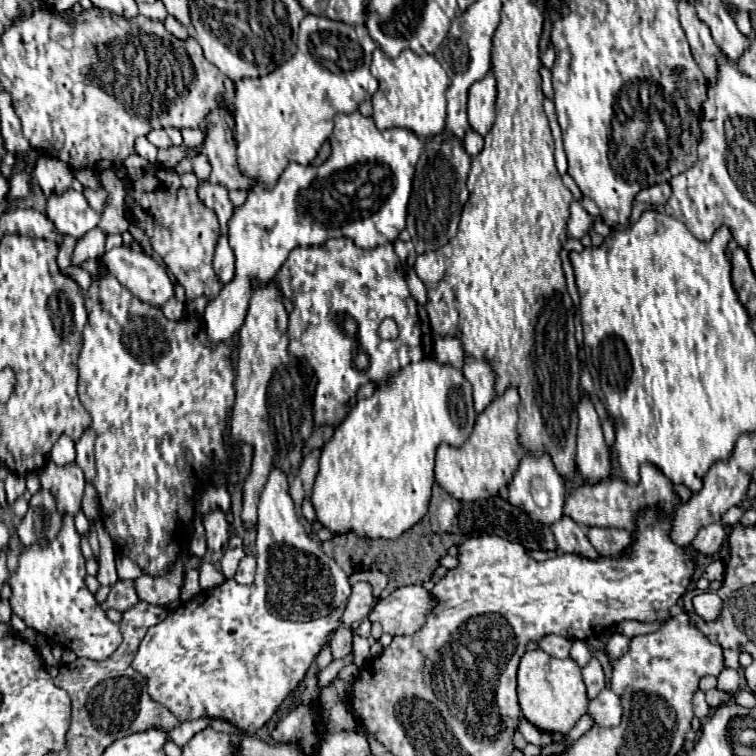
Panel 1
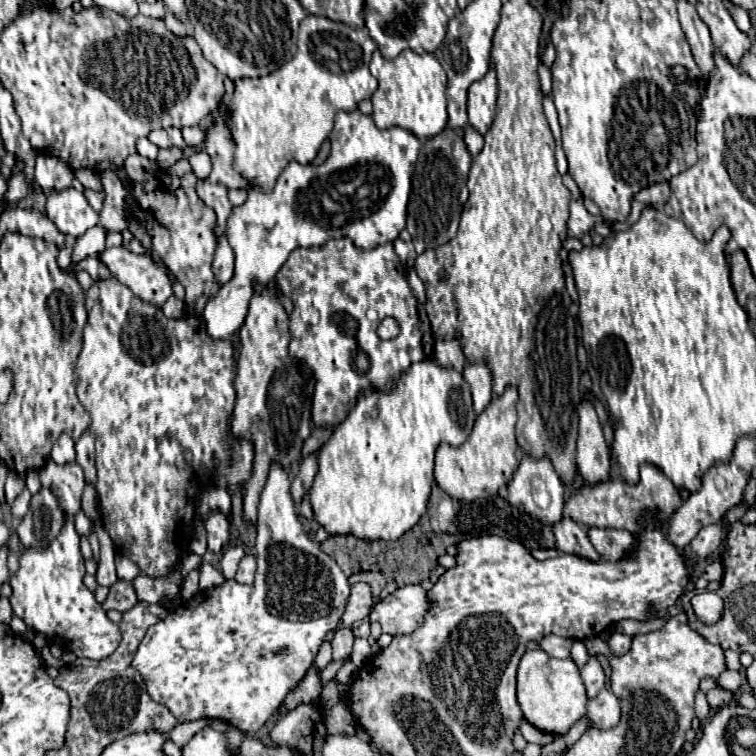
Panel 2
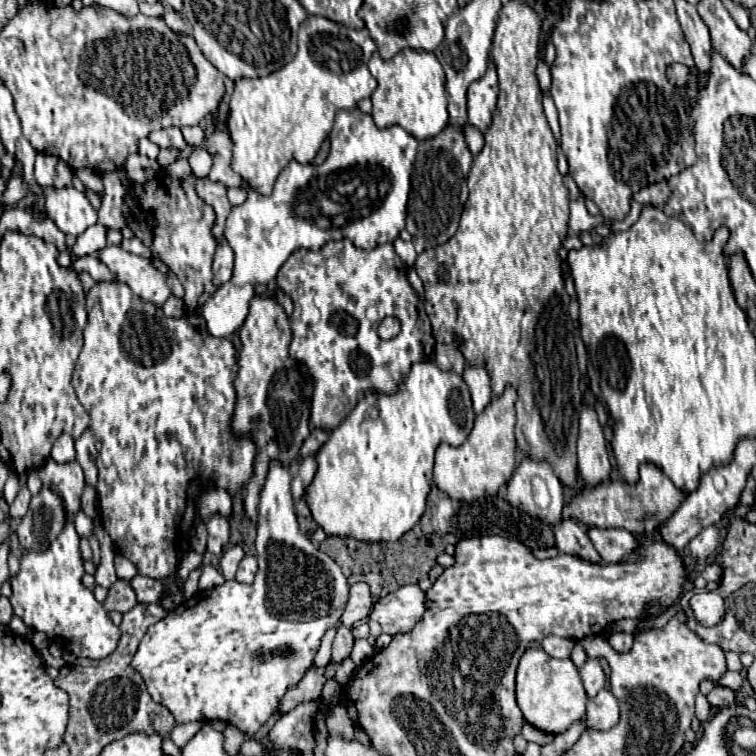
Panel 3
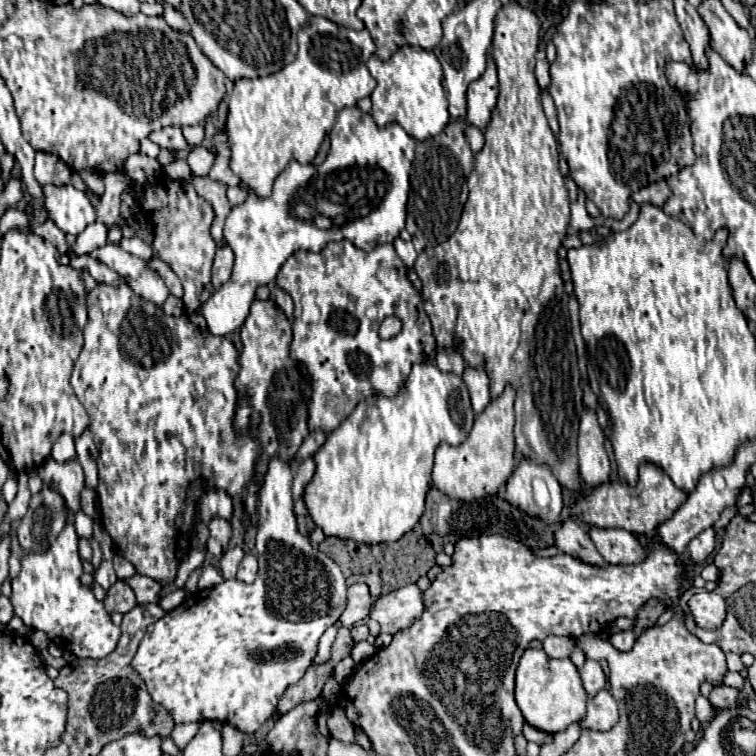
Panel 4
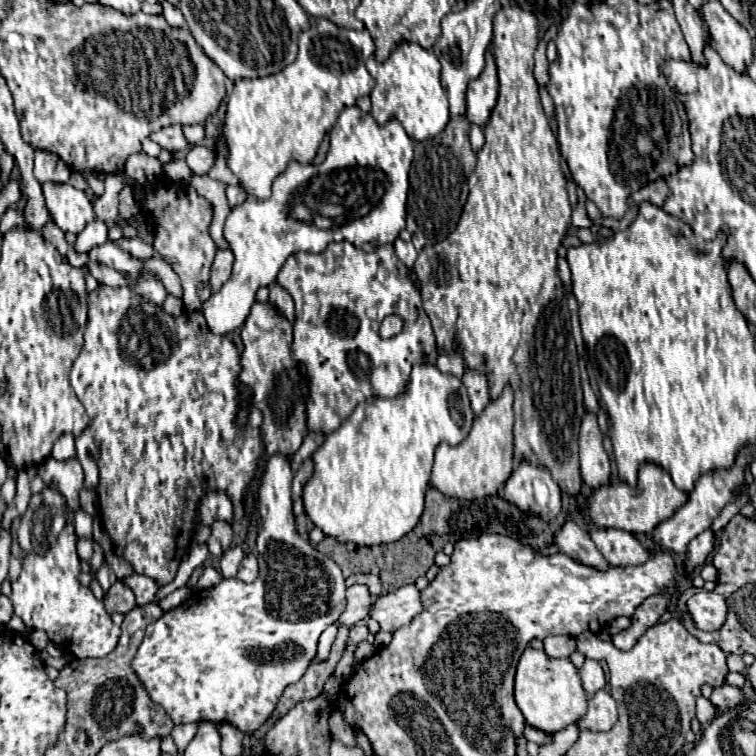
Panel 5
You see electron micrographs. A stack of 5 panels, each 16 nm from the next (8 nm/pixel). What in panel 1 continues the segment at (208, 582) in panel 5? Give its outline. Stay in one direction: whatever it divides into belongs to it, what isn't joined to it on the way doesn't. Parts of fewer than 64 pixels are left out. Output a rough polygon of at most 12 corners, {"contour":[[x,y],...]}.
{"contour":[[208,560],[200,568],[200,588],[210,590],[224,582]]}

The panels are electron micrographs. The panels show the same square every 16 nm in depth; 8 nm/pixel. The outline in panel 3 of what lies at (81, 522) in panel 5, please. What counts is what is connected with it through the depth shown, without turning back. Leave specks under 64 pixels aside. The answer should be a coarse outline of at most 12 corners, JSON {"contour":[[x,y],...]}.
{"contour":[[82,510],[76,514],[76,532],[88,538],[92,520]]}

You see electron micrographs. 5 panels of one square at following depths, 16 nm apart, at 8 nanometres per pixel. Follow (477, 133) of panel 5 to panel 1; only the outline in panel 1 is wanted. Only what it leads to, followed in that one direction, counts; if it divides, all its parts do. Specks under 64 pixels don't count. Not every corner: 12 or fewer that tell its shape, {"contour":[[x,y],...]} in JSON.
{"contour":[[468,128],[464,150],[470,158],[484,146],[482,136]]}

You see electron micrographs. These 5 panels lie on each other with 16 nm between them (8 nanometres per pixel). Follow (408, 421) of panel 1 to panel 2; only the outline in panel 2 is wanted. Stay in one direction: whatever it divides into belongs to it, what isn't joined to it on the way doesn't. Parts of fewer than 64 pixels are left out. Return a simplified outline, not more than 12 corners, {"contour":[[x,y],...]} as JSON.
{"contour":[[410,364],[358,400],[310,490],[330,534],[396,540],[434,452],[468,440],[462,372]]}

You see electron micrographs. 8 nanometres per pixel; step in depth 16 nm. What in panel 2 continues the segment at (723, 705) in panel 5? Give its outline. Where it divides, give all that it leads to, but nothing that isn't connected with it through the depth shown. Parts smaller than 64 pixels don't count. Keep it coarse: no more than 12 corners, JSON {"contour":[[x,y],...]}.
{"contour":[[714,688],[706,694],[710,708],[716,710],[734,700],[728,690]]}

